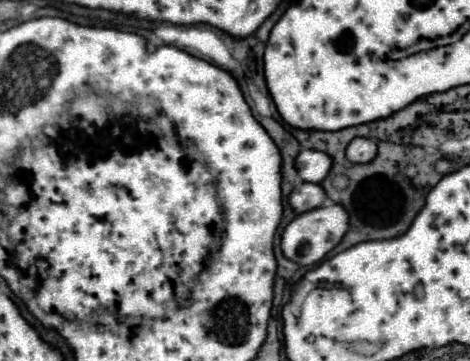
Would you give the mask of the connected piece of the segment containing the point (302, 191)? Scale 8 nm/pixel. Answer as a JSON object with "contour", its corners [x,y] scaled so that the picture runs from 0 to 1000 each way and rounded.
{"contour":[[[643,507],[617,540],[617,568],[630,590],[647,590],[681,573],[694,557],[694,535],[677,507]]]}

